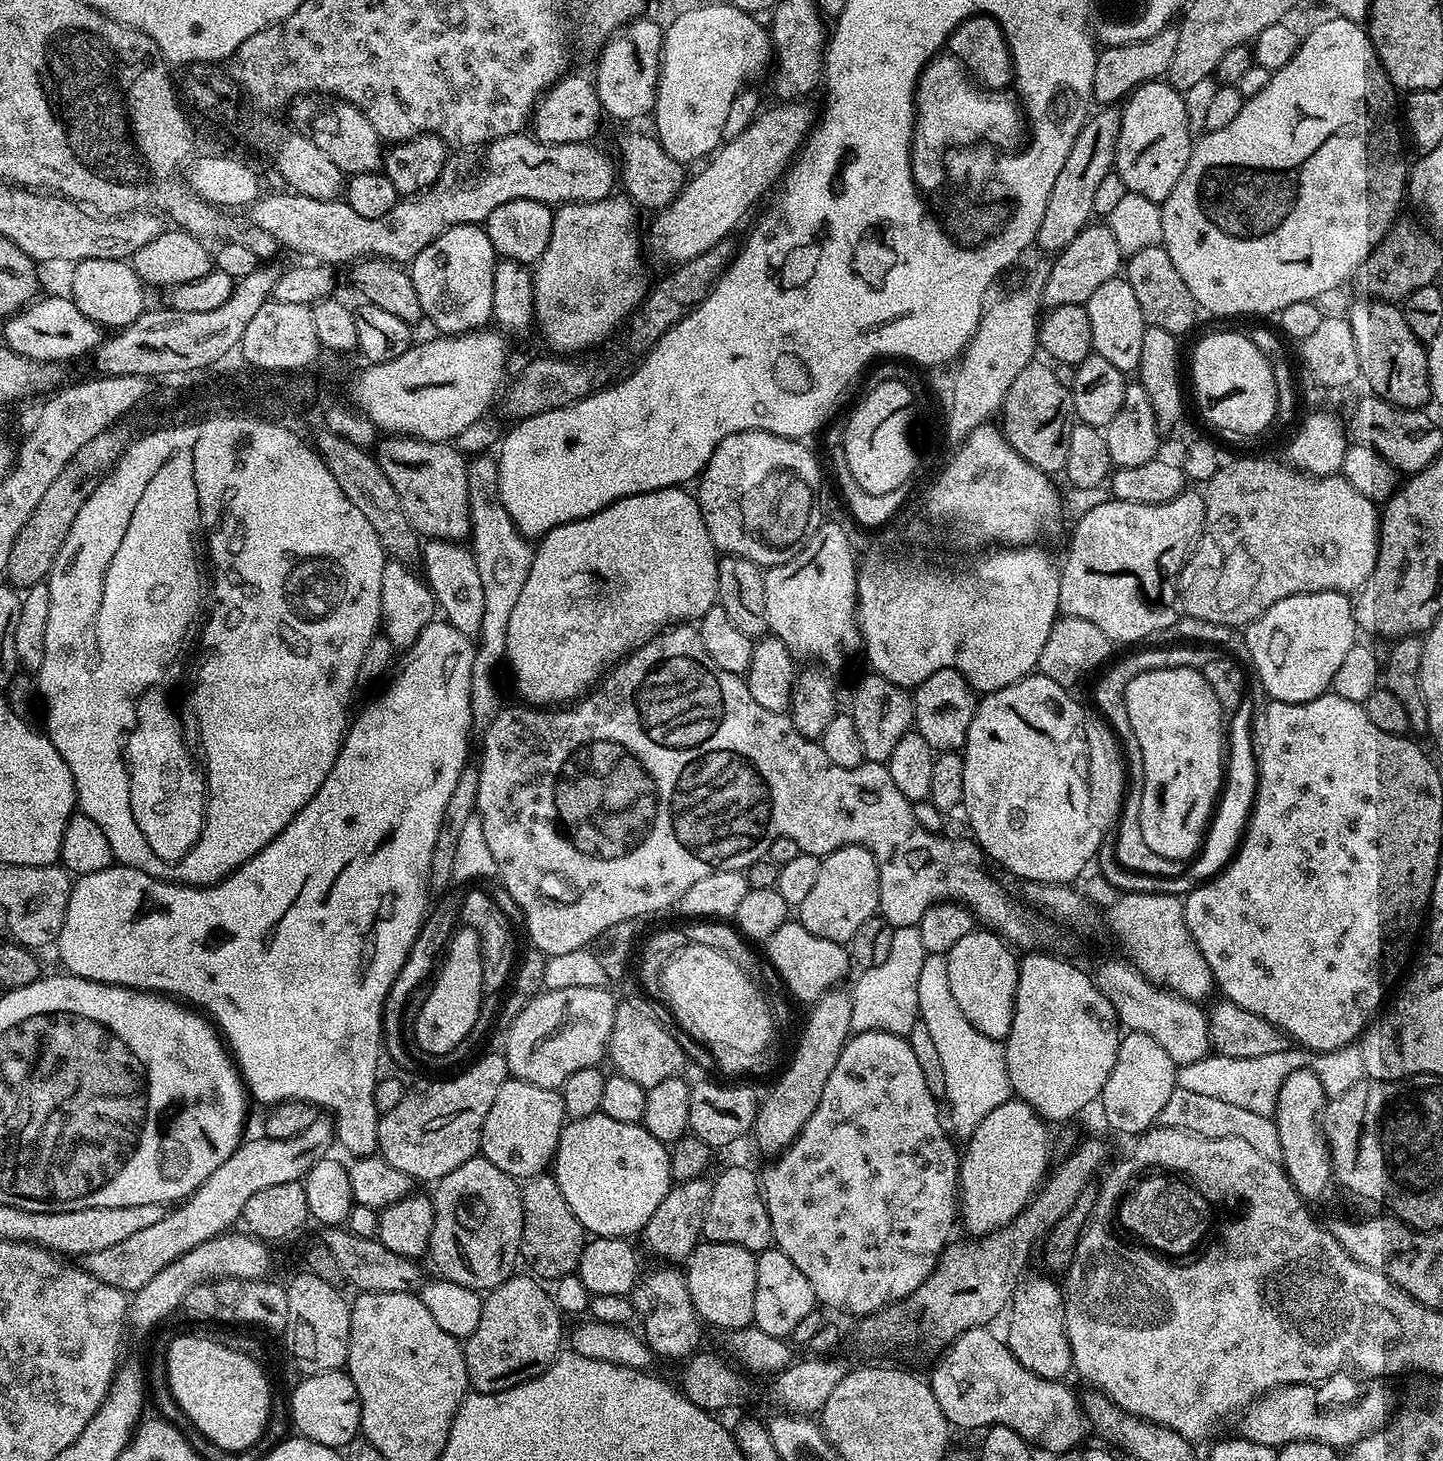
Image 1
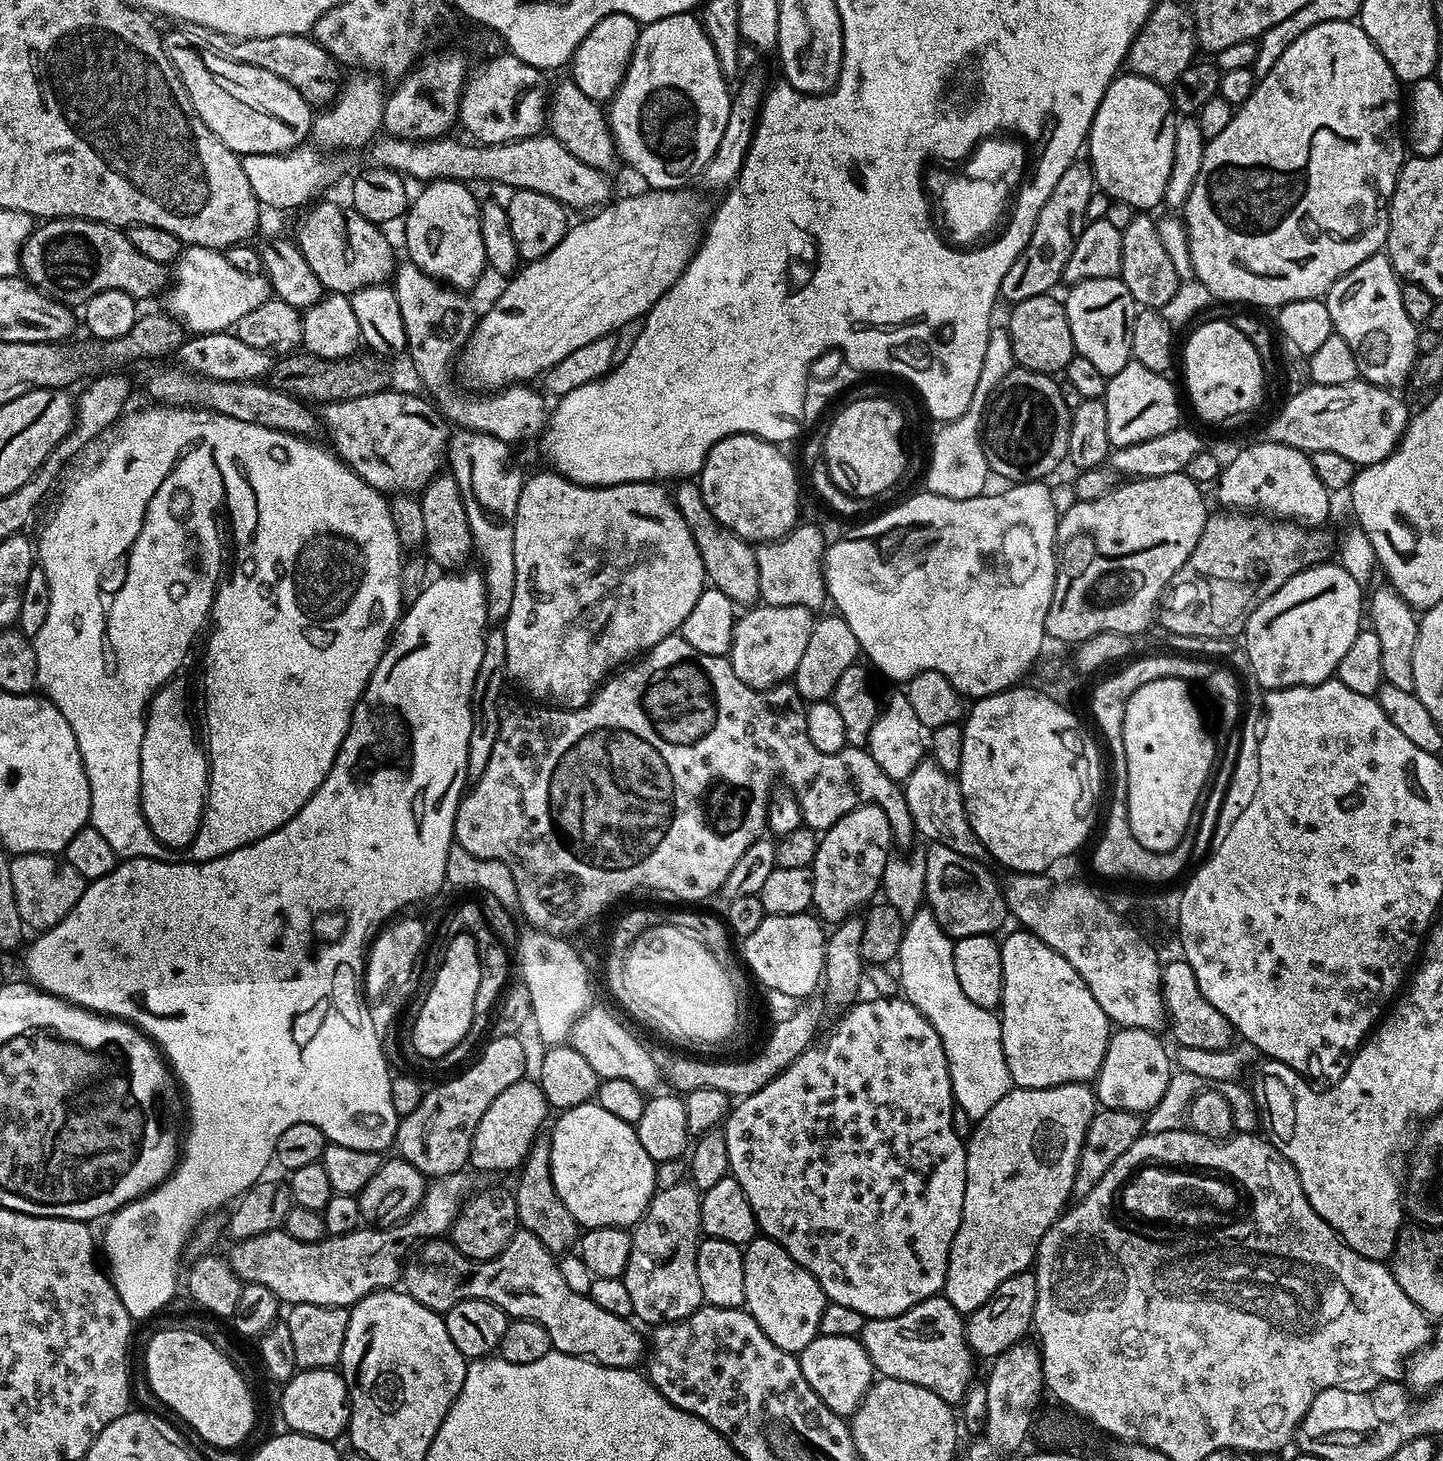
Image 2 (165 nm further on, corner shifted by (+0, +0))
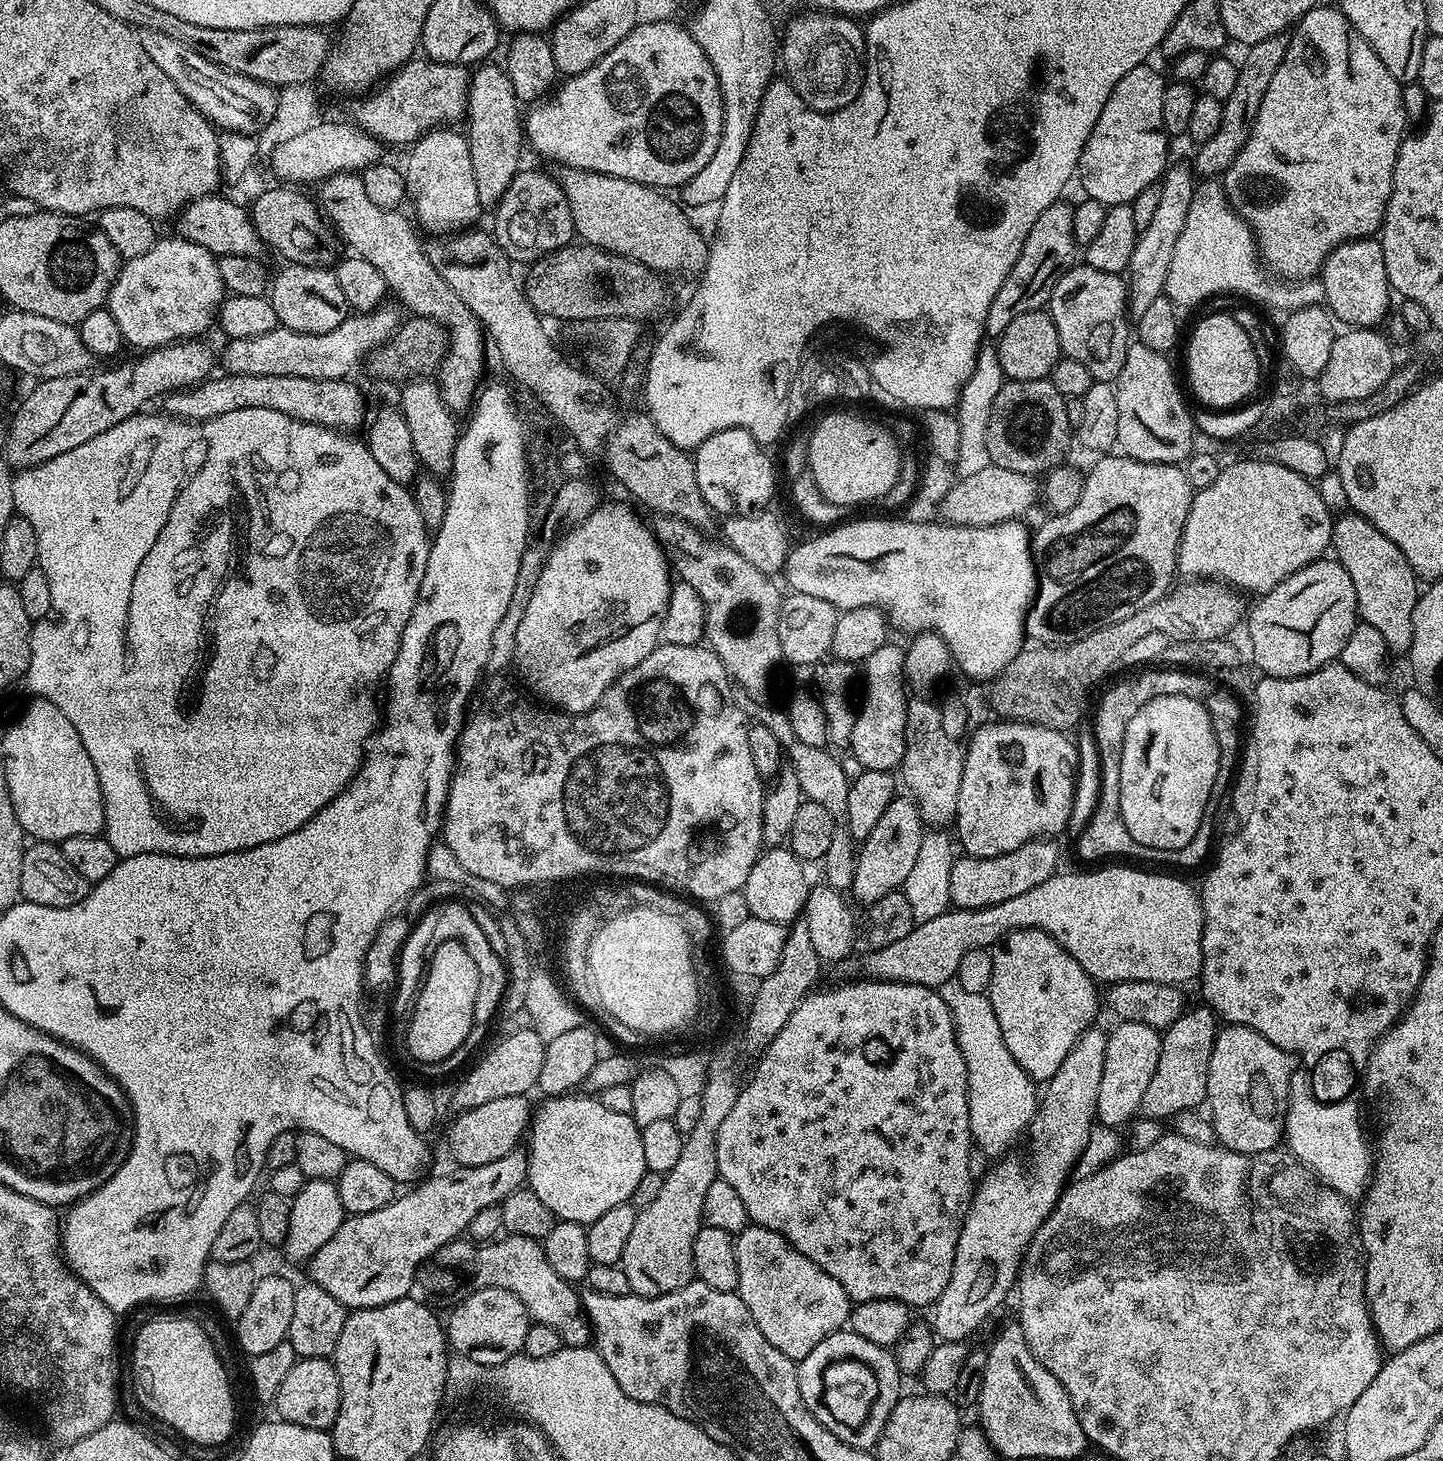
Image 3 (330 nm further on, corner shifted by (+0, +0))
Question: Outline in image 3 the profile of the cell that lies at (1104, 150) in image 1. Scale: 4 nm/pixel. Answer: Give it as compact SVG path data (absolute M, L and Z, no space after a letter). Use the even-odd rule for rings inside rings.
M1057 202L1042 210L1038 222L1030 226L1030 234L1026 234L1026 242L1022 242L1022 254L1018 254L1018 262L1014 262L1014 270L1002 282L1002 290L994 294L994 302L990 302L990 314L986 314L985 333L989 337L999 338L1006 326L1018 318L1018 314L1026 314L1043 309L1052 298L1054 286L1070 271L1078 260L1078 245L1074 238L1074 207L1071 203Z

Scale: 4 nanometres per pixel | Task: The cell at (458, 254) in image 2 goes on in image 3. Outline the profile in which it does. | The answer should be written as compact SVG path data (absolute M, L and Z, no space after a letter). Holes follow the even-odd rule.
M441 126L425 132L423 136L417 139L416 143L407 149L408 161L402 164L404 181L408 187L407 199L412 200L412 208L416 211L415 219L422 225L427 226L430 232L439 232L442 234L450 231L464 230L479 218L482 213L482 207L478 200L477 183L474 180L473 163L470 160L470 146L468 137L463 131L452 132L451 127Z

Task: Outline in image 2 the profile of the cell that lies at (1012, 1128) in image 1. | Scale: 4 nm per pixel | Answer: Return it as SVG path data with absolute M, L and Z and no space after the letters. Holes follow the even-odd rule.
M1063 1084L1053 1088L1018 1088L1013 1086L1006 1094L1006 1098L1001 1098L999 1102L981 1120L975 1121L972 1137L967 1137L966 1147L966 1194L962 1198L962 1218L958 1226L958 1234L954 1234L954 1242L950 1246L950 1258L948 1259L948 1273L944 1279L942 1295L962 1314L967 1314L978 1310L978 1306L985 1304L1006 1282L1006 1278L1014 1278L1014 1274L1027 1272L1033 1267L1036 1251L1050 1226L1059 1219L1061 1213L1069 1207L1074 1193L1072 1187L1076 1181L1076 1171L1078 1170L1078 1158L1082 1154L1082 1146L1086 1138L1086 1130L1090 1126L1093 1116L1098 1111L1098 1101L1095 1091L1088 1084Z

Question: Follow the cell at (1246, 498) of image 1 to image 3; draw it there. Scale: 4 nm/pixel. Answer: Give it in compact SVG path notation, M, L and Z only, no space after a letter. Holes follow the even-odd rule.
M1203 578L1197 579L1195 582L1184 582L1184 585L1179 588L1179 586L1173 587L1165 596L1160 600L1155 600L1150 602L1150 606L1142 606L1142 610L1137 610L1135 614L1130 614L1130 618L1122 618L1122 622L1110 622L1110 626L1102 626L1098 630L1094 630L1094 634L1086 634L1086 638L1081 640L1075 640L1069 644L1041 644L1039 642L1028 642L1025 643L1024 647L1020 649L1020 653L1010 662L1010 666L1006 666L1006 670L1002 670L999 676L995 680L991 681L990 684L990 708L992 708L997 713L997 717L1006 720L1018 720L1021 724L1037 724L1038 726L1046 726L1047 728L1058 728L1061 730L1069 730L1080 719L1084 716L1084 711L1088 708L1088 695L1092 692L1092 687L1111 670L1112 667L1117 663L1118 665L1123 661L1126 650L1130 650L1130 645L1134 642L1139 642L1146 634L1151 632L1157 632L1158 634L1166 634L1171 640L1214 640L1222 639L1227 637L1229 633L1236 628L1237 625L1245 619L1246 616L1246 604L1244 608L1245 597L1241 595L1239 591L1235 588L1227 587L1215 580L1205 580Z

